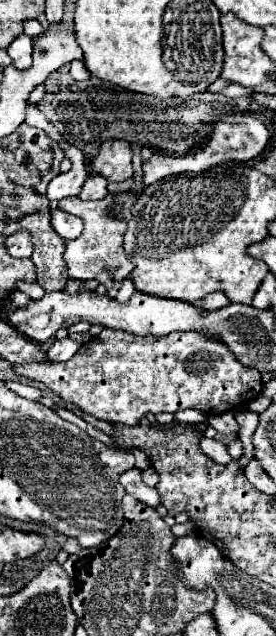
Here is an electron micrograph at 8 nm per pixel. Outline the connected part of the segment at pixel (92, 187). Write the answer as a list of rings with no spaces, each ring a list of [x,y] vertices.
[[[95,174],[95,176],[89,176],[87,180],[85,180],[85,184],[83,184],[83,190],[81,190],[81,198],[83,200],[97,200],[97,198],[103,198],[105,194],[107,194],[107,180],[103,178],[103,176],[99,176],[99,174]]]

